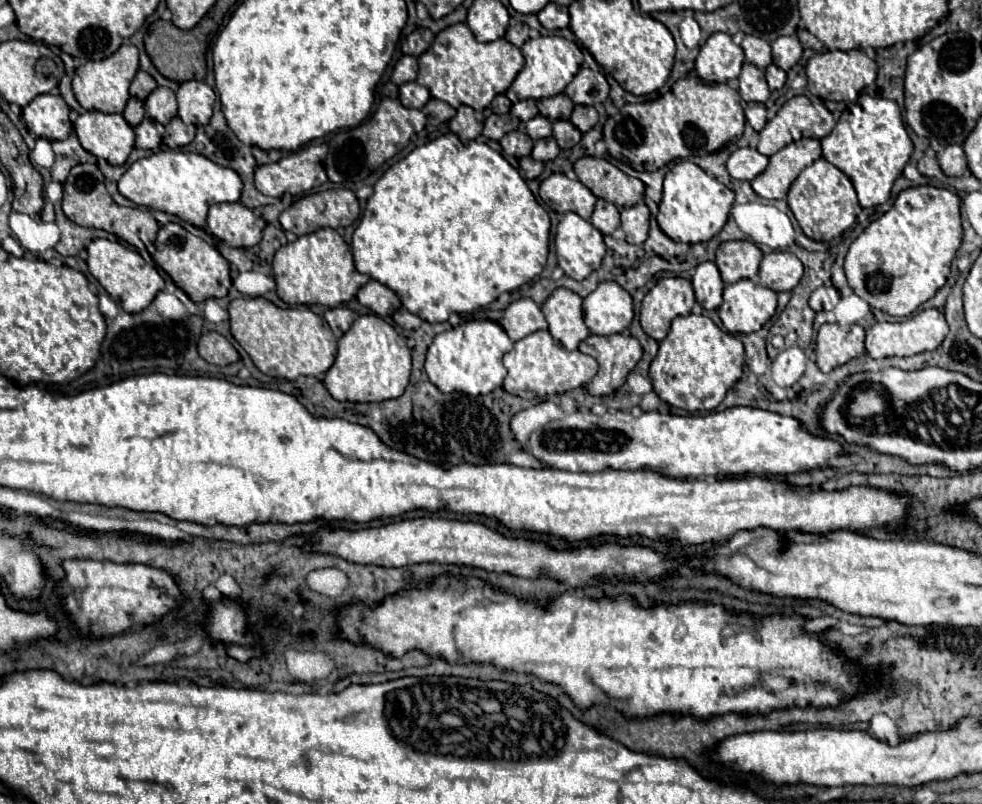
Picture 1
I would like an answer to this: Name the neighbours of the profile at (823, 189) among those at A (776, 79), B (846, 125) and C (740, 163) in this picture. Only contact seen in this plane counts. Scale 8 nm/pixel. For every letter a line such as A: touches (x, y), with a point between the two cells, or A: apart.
A: apart
B: touches (848, 179)
C: apart

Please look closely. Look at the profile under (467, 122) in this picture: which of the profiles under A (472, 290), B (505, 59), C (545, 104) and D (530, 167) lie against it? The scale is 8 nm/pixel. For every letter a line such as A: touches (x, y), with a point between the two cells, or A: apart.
A: touches (460, 139)
B: touches (469, 106)
C: apart
D: apart

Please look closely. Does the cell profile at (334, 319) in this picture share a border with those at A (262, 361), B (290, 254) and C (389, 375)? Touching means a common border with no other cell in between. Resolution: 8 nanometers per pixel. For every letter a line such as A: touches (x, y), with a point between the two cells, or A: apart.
A: touches (328, 325)
B: touches (334, 307)
C: touches (347, 329)

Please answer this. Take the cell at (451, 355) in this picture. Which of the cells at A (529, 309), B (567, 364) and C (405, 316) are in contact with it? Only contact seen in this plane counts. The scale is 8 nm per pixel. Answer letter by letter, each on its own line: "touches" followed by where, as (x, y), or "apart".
A: touches (505, 332)
B: touches (504, 364)
C: apart

